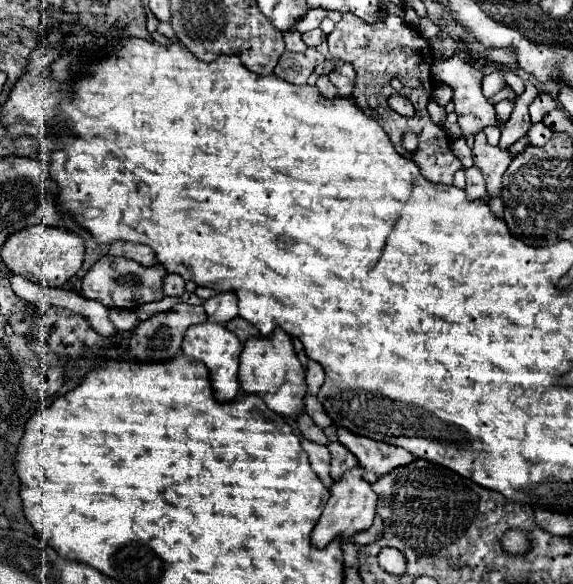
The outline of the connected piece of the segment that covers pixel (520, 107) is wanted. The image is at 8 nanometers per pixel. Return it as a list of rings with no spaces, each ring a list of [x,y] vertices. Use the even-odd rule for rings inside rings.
[[[531,82],[525,83],[524,94],[520,94],[514,102],[514,110],[510,120],[506,122],[506,126],[502,128],[502,138],[500,138],[500,148],[510,148],[516,140],[520,140],[528,128],[530,128],[530,116],[528,116],[528,108],[532,100],[538,96],[539,92]]]

